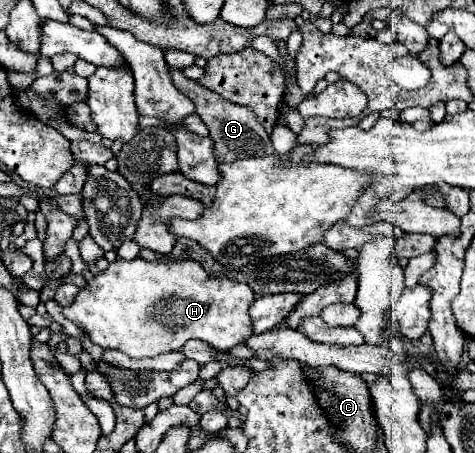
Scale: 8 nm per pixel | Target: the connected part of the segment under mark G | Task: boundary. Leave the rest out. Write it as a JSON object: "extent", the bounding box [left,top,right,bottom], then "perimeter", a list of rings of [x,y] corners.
{"extent":[171,68,275,162],"perimeter":[[[171,68],[171,76],[175,86],[193,100],[197,114],[201,116],[201,120],[205,122],[205,126],[209,128],[209,136],[213,140],[213,154],[217,158],[217,162],[235,162],[241,158],[247,158],[251,154],[263,154],[263,156],[275,156],[275,148],[267,136],[267,132],[263,130],[263,126],[259,124],[259,120],[255,120],[255,114],[249,108],[231,104],[227,100],[223,100],[221,96],[215,96],[215,92],[207,92],[199,82],[185,78],[179,70]]]}

